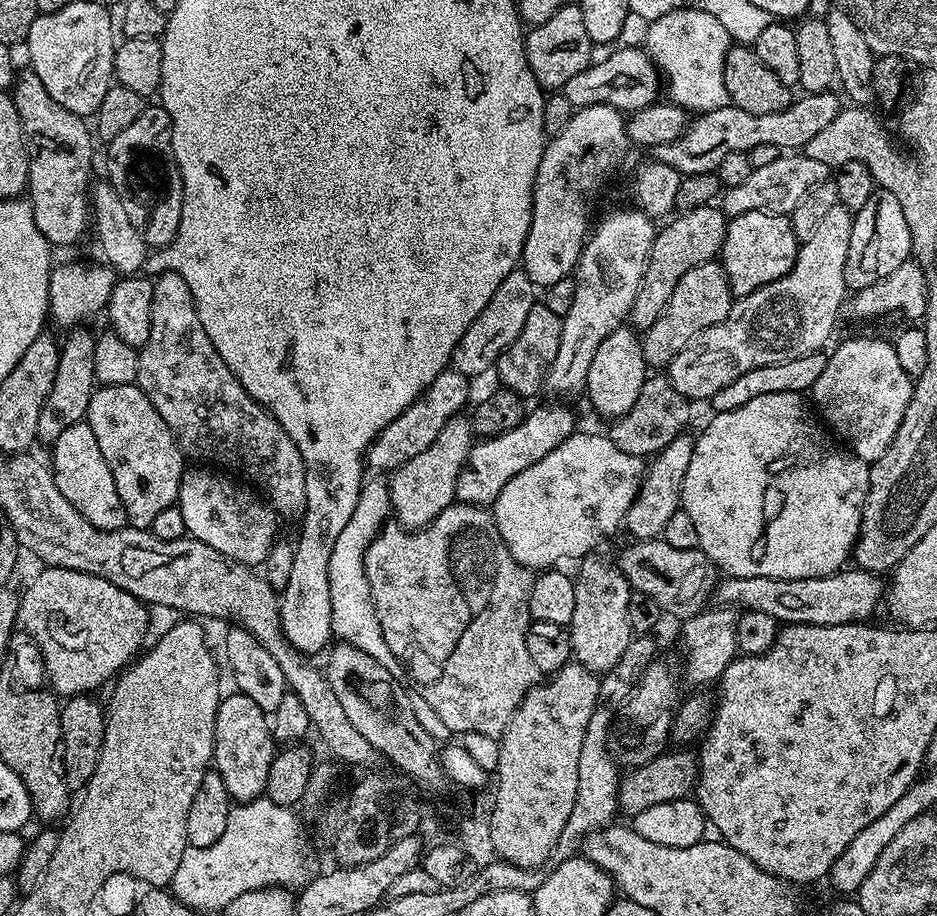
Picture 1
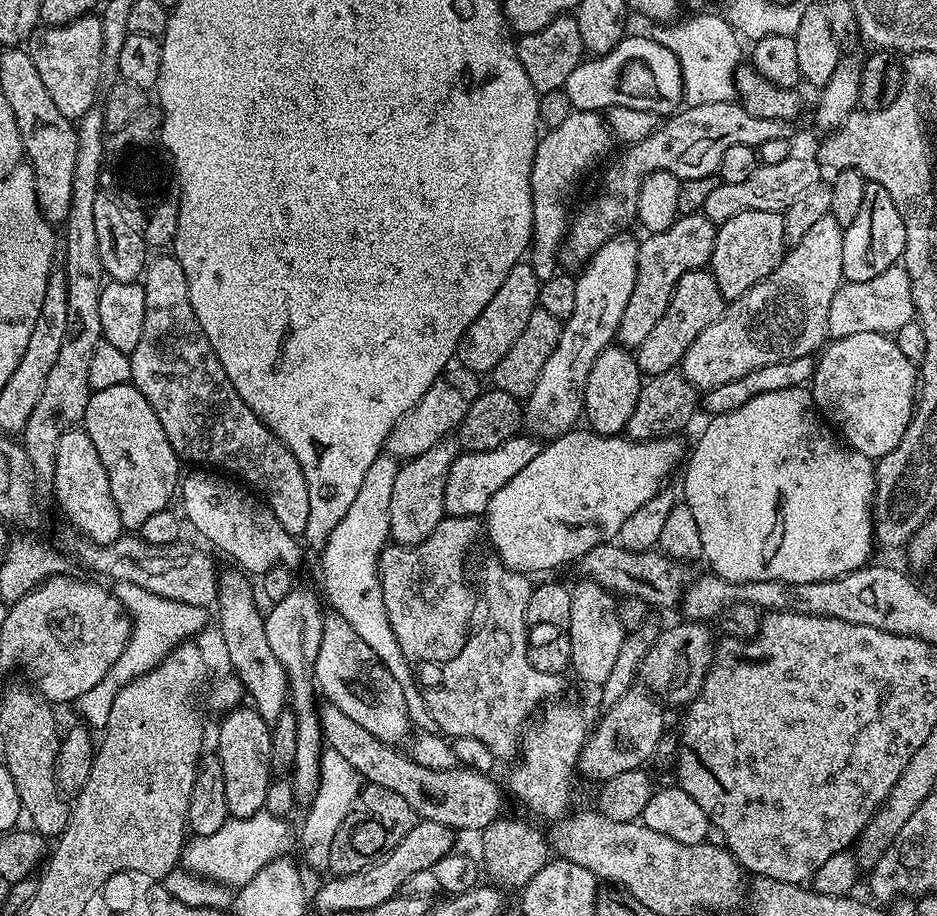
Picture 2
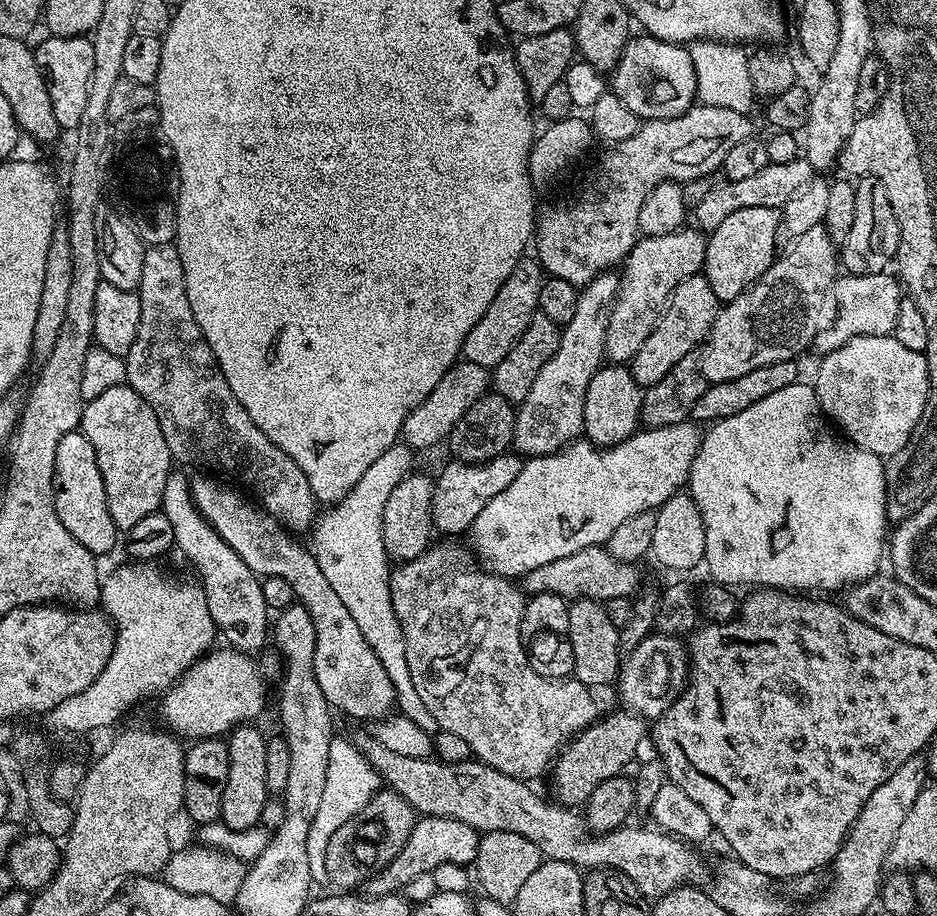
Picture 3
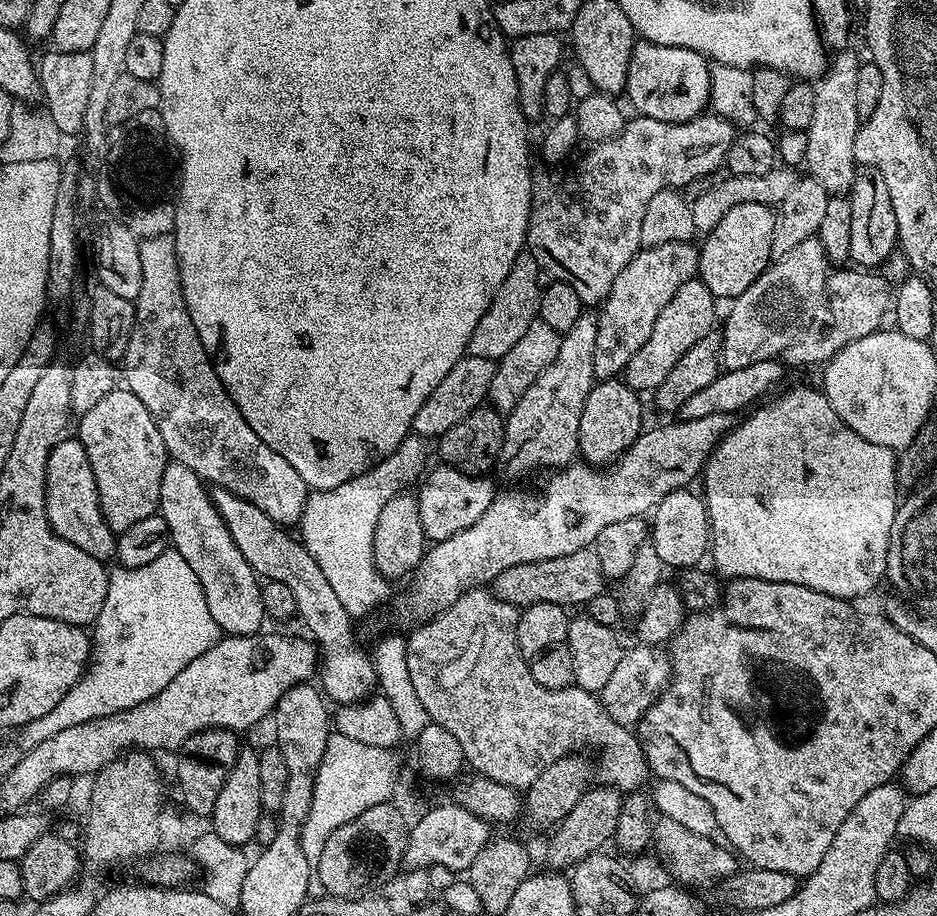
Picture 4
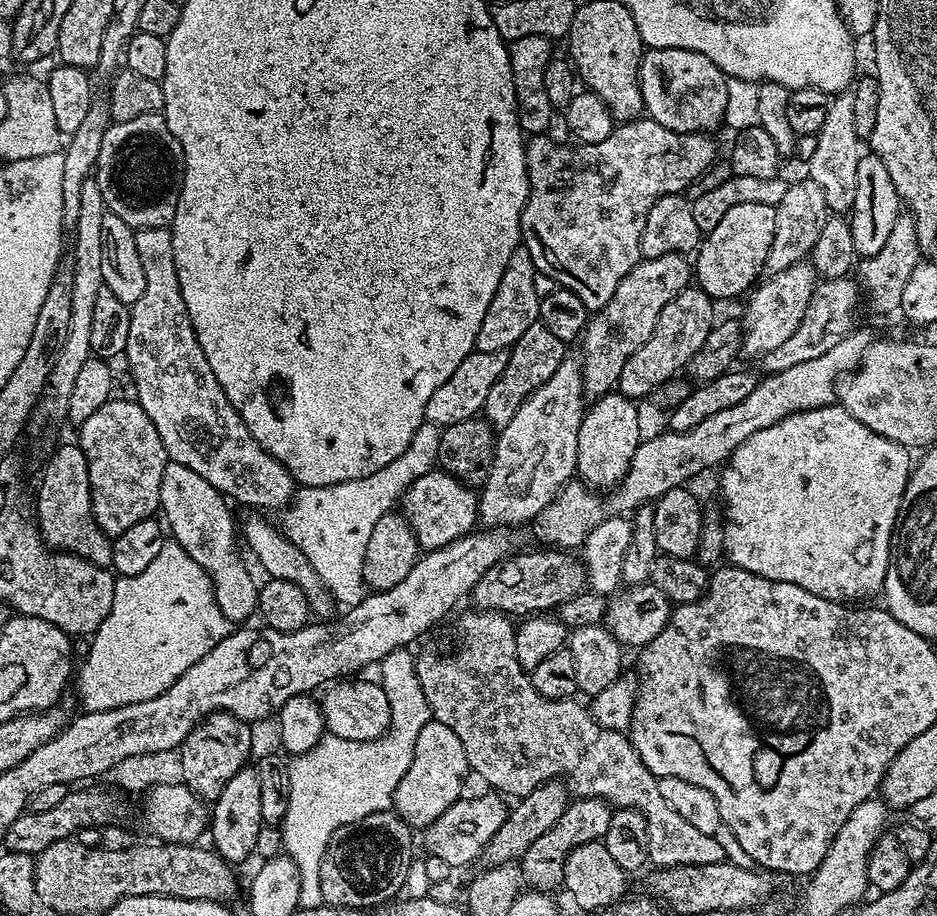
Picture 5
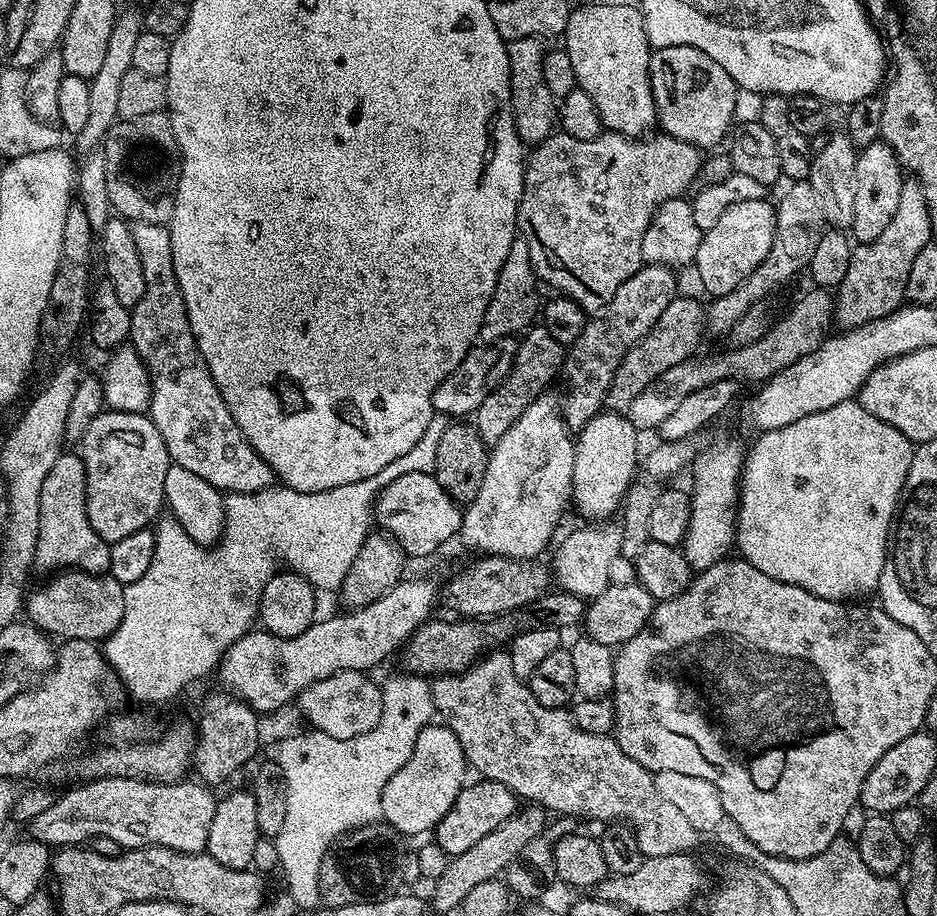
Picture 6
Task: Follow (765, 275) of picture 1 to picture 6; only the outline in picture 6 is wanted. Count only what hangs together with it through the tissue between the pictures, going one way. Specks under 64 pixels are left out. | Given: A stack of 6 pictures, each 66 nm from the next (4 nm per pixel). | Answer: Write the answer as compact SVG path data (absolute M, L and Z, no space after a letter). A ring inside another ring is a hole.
M765 198L754 202L738 202L730 206L730 210L722 213L722 218L710 230L706 230L702 242L698 246L698 254L694 271L700 279L700 284L709 292L709 297L715 298L722 294L730 294L770 254L770 246L776 233L776 210L771 199Z

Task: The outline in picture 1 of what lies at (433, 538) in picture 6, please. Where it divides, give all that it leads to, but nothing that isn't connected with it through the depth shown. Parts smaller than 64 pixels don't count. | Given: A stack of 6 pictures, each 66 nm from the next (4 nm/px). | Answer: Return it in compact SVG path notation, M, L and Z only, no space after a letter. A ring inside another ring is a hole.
M552 402L556 404L548 404L545 408L536 408L525 415L524 420L518 426L514 426L514 430L506 430L506 434L498 434L481 439L479 442L473 443L472 449L468 451L466 462L462 466L462 470L458 474L458 484L456 486L456 500L461 504L479 504L481 506L491 506L495 504L498 494L502 494L502 486L506 486L506 482L510 482L510 478L514 478L514 474L522 474L522 470L526 470L526 466L534 466L534 462L542 462L542 458L546 458L546 454L550 454L550 450L554 450L562 442L566 442L566 438L570 438L572 433L577 431L576 416L568 408L563 408L563 403Z

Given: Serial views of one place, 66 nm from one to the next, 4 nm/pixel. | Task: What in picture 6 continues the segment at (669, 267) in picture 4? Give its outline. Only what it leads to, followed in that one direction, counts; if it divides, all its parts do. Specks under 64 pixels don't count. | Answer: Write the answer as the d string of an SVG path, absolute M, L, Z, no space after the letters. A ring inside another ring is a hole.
M644 264L610 298L610 302L601 312L589 319L582 334L567 349L562 381L568 387L568 393L562 396L562 411L569 429L579 430L590 422L605 407L610 382L622 366L622 358L631 348L640 343L640 339L652 329L654 322L662 318L662 310L678 295L676 289L677 273L666 266Z

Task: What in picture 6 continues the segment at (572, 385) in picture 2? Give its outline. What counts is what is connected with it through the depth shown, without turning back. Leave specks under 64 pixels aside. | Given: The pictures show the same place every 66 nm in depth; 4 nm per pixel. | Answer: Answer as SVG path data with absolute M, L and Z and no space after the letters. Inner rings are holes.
M549 390L541 394L534 402L530 402L530 406L526 406L526 410L522 414L522 418L518 418L518 422L514 422L514 426L510 426L510 430L506 430L505 436L491 445L488 454L488 465L486 466L486 478L482 478L482 486L478 489L478 498L474 498L471 503L463 509L462 519L460 522L459 539L464 539L464 544L468 548L477 548L477 553L491 554L493 556L505 556L511 560L534 560L543 557L544 547L548 543L551 545L552 531L556 528L556 523L560 520L560 515L564 512L564 507L569 507L572 499L572 479L574 478L574 450L576 449L575 439L570 435L570 429L564 420L562 411L562 400L559 395L555 396L555 391Z

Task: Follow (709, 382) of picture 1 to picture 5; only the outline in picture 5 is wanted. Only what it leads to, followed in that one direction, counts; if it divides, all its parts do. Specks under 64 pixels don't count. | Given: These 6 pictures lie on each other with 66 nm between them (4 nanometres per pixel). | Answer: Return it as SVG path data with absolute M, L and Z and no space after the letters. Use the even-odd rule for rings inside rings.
M801 262L782 270L778 274L768 276L751 289L747 297L748 309L742 315L742 352L743 355L759 358L777 346L782 346L798 326L806 314L806 306L810 306L812 291L816 288L818 277L811 263Z

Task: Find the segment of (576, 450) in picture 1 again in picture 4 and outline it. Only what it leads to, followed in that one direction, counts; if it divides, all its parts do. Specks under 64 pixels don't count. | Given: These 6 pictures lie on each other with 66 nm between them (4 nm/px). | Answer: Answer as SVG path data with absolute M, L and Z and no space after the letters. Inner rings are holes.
M710 414L706 418L693 420L677 419L676 424L664 424L661 428L641 431L640 436L627 450L620 455L614 464L596 467L583 462L573 462L559 470L553 471L544 488L544 497L536 509L524 508L524 504L516 496L497 495L496 499L466 530L458 530L445 540L437 540L425 551L422 562L410 577L408 589L396 600L396 612L400 620L407 626L419 626L425 620L432 620L442 610L454 606L463 592L472 588L491 585L502 570L510 570L510 566L518 566L522 562L538 562L546 558L562 558L562 554L574 554L583 548L592 548L598 534L606 530L606 526L614 526L614 522L626 522L626 518L635 516L647 517L652 509L679 488L687 488L692 479L703 473L710 454L720 439L734 427L733 414Z

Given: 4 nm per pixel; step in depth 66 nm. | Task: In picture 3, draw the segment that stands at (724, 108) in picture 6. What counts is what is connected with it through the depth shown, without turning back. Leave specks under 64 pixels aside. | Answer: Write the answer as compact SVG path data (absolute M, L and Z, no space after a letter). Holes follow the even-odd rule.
M647 34L639 35L629 37L623 48L610 76L611 91L643 121L680 117L693 107L697 97L697 78L689 49Z

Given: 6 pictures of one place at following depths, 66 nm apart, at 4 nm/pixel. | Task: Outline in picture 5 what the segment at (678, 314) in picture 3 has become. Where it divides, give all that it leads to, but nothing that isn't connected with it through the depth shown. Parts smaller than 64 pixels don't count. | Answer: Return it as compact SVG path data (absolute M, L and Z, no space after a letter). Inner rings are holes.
M689 286L674 294L674 298L666 302L662 314L658 314L654 334L650 334L650 338L642 342L642 346L638 346L638 350L634 350L630 358L626 358L626 367L622 370L622 378L618 385L618 390L623 396L637 402L643 401L643 396L648 396L651 392L653 395L661 384L683 373L694 354L702 350L702 342L706 342L706 334L710 334L714 326L717 316L712 307L712 297L707 296L699 286Z

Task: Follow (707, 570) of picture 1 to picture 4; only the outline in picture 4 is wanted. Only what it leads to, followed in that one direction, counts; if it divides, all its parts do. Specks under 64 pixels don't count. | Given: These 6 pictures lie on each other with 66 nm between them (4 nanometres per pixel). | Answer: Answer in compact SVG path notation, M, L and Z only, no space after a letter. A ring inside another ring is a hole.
M583 548L574 554L562 554L562 558L546 558L510 566L510 570L502 570L502 574L498 574L490 588L498 598L515 604L521 610L538 602L587 606L590 598L598 598L598 594L605 592L606 578L596 552L592 548Z

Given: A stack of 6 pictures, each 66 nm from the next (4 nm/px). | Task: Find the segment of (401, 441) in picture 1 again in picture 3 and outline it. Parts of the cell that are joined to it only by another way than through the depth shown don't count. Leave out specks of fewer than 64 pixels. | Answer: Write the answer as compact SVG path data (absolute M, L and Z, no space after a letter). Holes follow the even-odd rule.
M465 359L453 364L449 372L442 374L442 382L438 382L438 386L434 386L428 397L406 418L403 443L413 450L432 448L435 444L443 445L454 430L458 418L462 418L462 414L466 414L466 410L470 410L470 406L474 406L474 402L478 402L478 398L482 398L489 388L489 369L474 366L474 362Z

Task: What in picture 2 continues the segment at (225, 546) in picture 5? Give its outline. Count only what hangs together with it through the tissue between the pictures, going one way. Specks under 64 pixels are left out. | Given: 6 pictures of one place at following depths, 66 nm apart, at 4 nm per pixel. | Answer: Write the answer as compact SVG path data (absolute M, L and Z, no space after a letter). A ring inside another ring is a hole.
M221 571L216 585L218 609L220 608L220 640L224 643L224 652L228 655L229 662L236 667L234 669L236 679L243 684L250 700L252 696L251 703L256 711L275 718L278 713L285 711L289 703L288 675L282 662L274 658L274 650L270 650L270 642L266 642L264 616L262 608L260 612L259 606L256 605L257 593L254 591L253 581L251 584L248 581L251 579L243 571L231 571Z

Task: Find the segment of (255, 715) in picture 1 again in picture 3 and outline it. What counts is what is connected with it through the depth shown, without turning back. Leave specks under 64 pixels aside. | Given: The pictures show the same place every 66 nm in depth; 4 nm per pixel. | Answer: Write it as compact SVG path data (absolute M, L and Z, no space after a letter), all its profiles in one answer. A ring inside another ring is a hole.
M255 723L242 724L227 733L226 743L230 754L230 770L222 794L220 820L230 830L250 830L260 823L262 806L265 806L270 793L266 786L266 736L256 729Z

